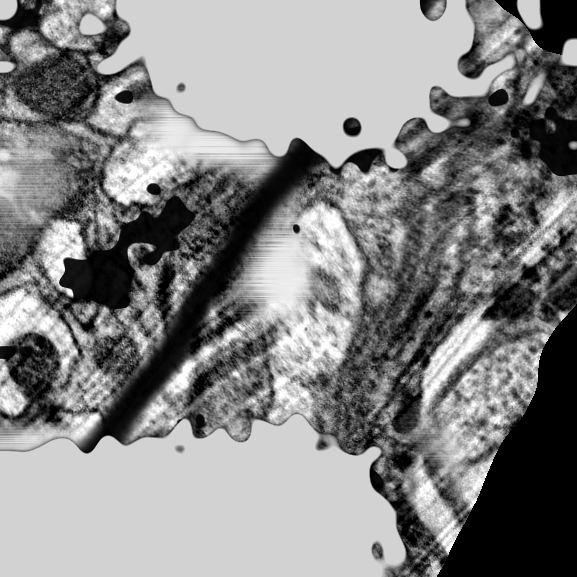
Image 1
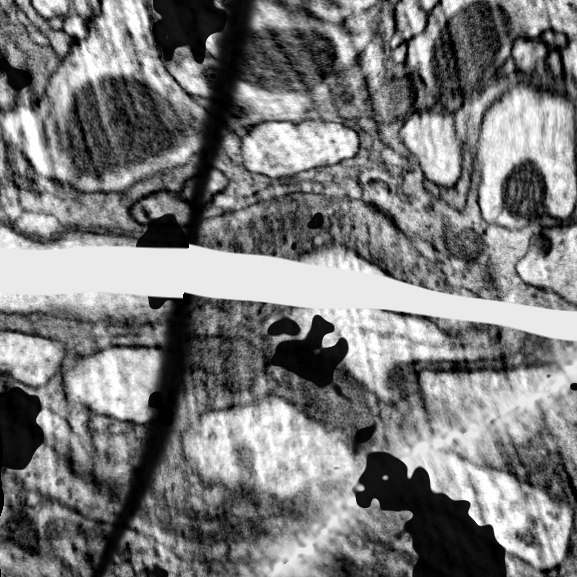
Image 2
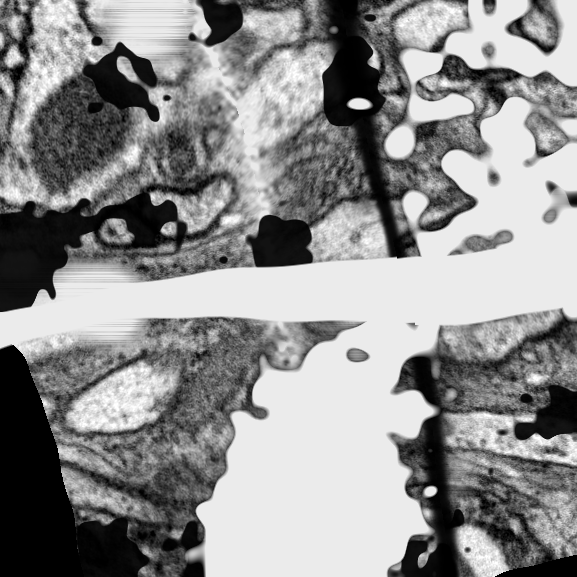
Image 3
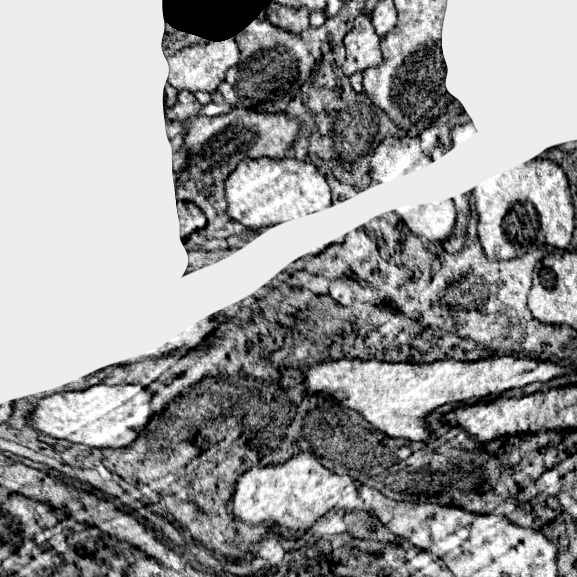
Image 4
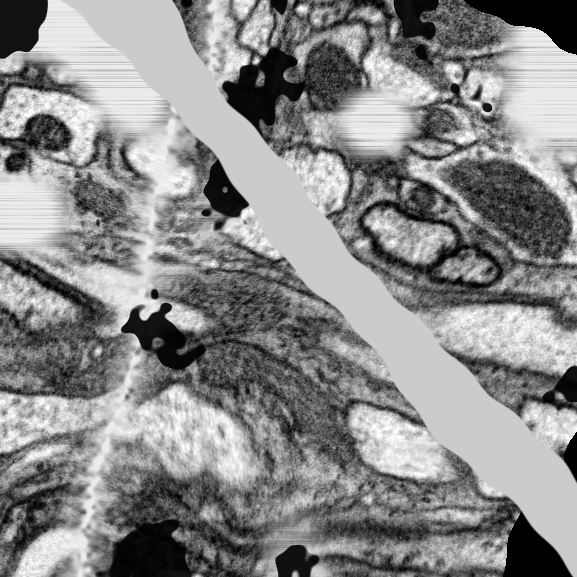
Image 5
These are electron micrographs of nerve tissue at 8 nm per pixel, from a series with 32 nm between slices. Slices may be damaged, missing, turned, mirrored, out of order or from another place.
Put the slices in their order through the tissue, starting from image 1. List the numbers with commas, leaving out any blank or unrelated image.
1, 3, 2, 5, 4

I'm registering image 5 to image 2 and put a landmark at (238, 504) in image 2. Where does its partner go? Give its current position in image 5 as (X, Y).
(218, 511)

